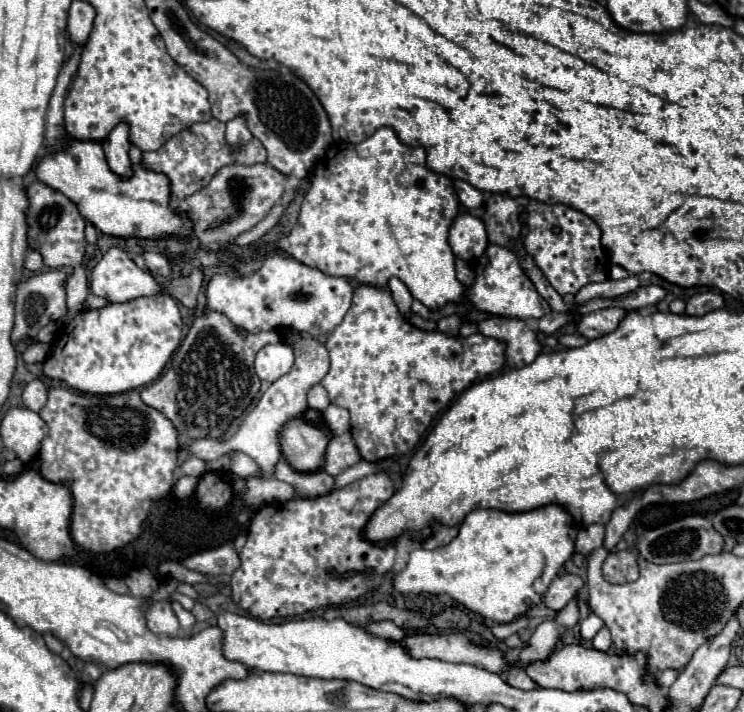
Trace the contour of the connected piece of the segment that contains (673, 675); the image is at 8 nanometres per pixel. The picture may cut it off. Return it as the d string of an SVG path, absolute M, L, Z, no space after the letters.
M666 669L666 671L662 671L660 675L658 675L658 685L664 689L664 691L668 691L670 687L672 687L672 683L678 679L678 675L680 675L680 671L676 671L676 669Z

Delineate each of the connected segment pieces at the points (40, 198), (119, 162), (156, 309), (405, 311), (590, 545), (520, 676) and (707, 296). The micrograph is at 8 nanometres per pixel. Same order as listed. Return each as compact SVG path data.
M40 181L30 183L26 189L26 195L30 203L26 209L28 247L38 251L42 255L44 265L50 269L80 265L84 259L84 251L86 251L86 239L84 239L86 221L76 211L76 205L66 195L50 189L48 185Z
M120 121L118 125L114 125L114 129L110 131L110 135L102 141L104 153L106 153L106 161L110 165L110 169L122 177L130 175L130 159L128 159L128 149L130 149L130 127L126 121Z
M170 295L138 297L102 309L82 309L62 327L62 339L44 361L44 375L92 395L126 393L152 383L182 341L182 315Z
M392 277L390 281L388 281L388 287L390 287L390 293L392 293L392 299L394 299L394 303L396 303L396 307L398 307L398 311L406 317L406 319L410 319L410 305L412 305L412 295L410 295L410 291L408 291L408 287L400 281L400 279L396 279L396 277Z
M594 523L588 527L582 527L578 531L578 539L576 539L576 551L582 555L592 553L594 549L604 545L604 525Z
M512 667L506 675L506 683L510 687L516 687L516 689L522 689L522 691L530 691L530 689L536 689L536 683L522 671L522 669L516 669Z
M698 293L686 305L686 315L690 317L704 317L710 311L716 311L724 305L724 297L720 293Z

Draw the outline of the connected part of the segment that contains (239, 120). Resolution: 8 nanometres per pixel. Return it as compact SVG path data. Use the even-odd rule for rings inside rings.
M238 115L226 123L226 139L232 147L240 147L240 145L248 143L248 139L252 139L252 133L246 125L244 115Z

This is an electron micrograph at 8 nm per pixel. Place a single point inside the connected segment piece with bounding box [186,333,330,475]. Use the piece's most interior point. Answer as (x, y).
(285, 399)

